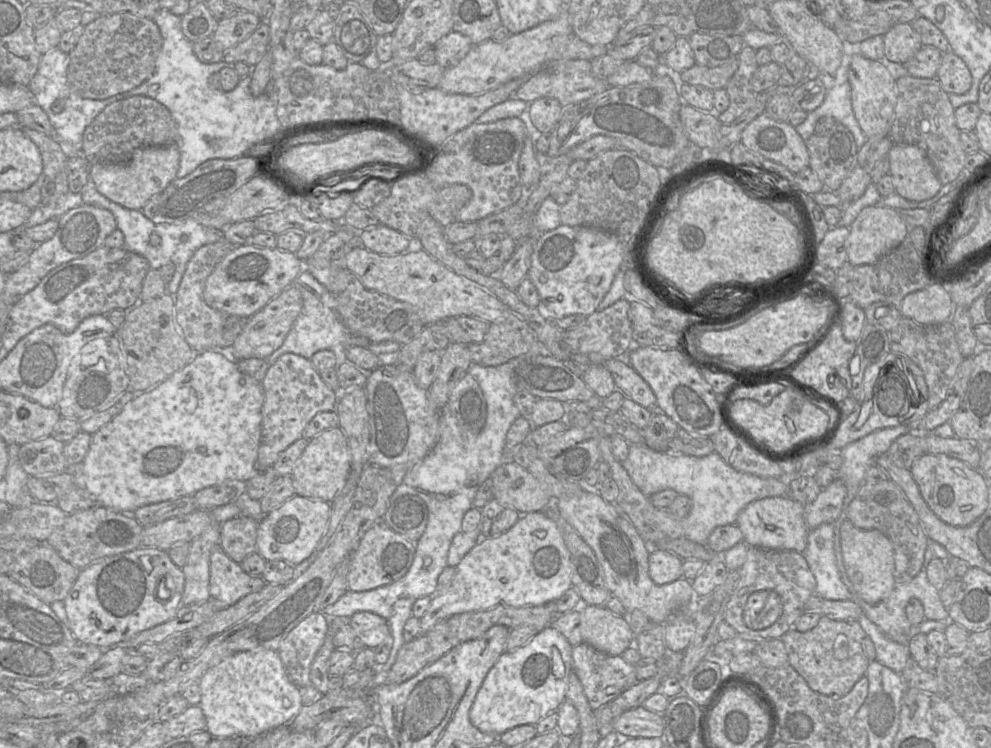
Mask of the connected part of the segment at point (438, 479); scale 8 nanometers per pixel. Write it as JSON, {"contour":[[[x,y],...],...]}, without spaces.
{"contour":[[[522,357],[513,358],[498,366],[482,366],[472,363],[468,369],[482,389],[486,401],[486,422],[478,434],[464,434],[448,408],[448,403],[440,412],[439,438],[433,449],[406,473],[398,490],[390,497],[390,502],[400,496],[419,496],[428,508],[428,523],[421,538],[416,542],[416,551],[408,572],[397,581],[372,590],[346,591],[334,604],[322,613],[326,616],[350,618],[360,611],[368,611],[383,617],[393,638],[393,647],[383,665],[374,664],[376,676],[371,686],[385,684],[388,673],[396,660],[400,647],[405,643],[403,629],[412,616],[414,602],[424,596],[437,593],[437,579],[447,566],[448,552],[453,537],[461,531],[465,513],[472,508],[474,497],[481,484],[495,469],[503,464],[503,448],[506,434],[511,424],[520,416],[514,403],[518,389],[514,382],[514,370]]]}

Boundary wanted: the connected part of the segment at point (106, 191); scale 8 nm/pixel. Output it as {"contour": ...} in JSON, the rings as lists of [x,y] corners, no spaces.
{"contour":[[[170,143],[164,146],[140,148],[123,164],[92,163],[90,178],[97,191],[107,199],[127,209],[141,210],[153,196],[162,192],[177,178],[179,165],[179,148],[176,143]]]}

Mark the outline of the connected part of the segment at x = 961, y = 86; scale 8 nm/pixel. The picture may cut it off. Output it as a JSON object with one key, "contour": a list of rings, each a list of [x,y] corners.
{"contour":[[[951,50],[943,53],[936,78],[947,94],[963,95],[970,90],[972,85],[972,75],[969,68]]]}

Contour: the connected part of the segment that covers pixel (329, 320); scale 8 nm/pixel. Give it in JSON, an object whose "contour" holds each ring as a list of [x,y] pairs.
{"contour":[[[302,270],[291,285],[298,288],[301,293],[303,301],[302,310],[285,337],[283,344],[266,359],[269,365],[272,365],[282,354],[285,353],[293,353],[310,359],[313,354],[323,349],[332,350],[337,357],[337,365],[339,365],[344,361],[348,361],[345,351],[346,348],[350,346],[368,347],[372,344],[397,343],[393,341],[372,343],[367,338],[352,333],[342,323],[336,312],[335,296],[330,293],[320,282],[318,282],[308,272],[308,270]]]}

